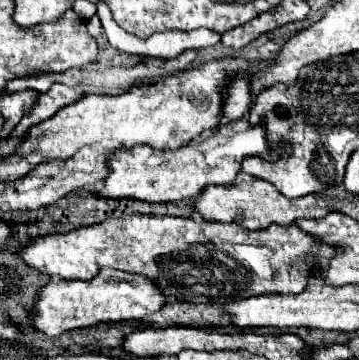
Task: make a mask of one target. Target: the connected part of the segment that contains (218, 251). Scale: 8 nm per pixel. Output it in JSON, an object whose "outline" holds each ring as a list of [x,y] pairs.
{"outline":[[[126,213],[124,217],[112,217],[104,223],[96,223],[90,227],[80,227],[68,233],[50,233],[42,237],[30,239],[24,247],[18,249],[18,257],[40,273],[46,273],[52,279],[76,281],[76,279],[92,279],[100,271],[100,267],[114,267],[120,271],[144,275],[154,279],[158,291],[166,299],[188,301],[188,303],[224,303],[224,301],[240,301],[254,295],[264,293],[300,293],[308,285],[308,277],[314,265],[328,265],[328,261],[338,253],[330,245],[324,245],[312,235],[296,229],[292,225],[270,225],[268,229],[248,231],[236,221],[202,221],[194,217],[170,217],[170,215],[140,215]]]}

